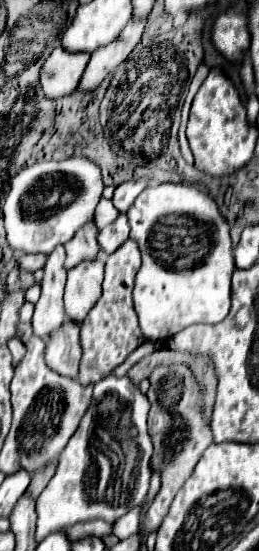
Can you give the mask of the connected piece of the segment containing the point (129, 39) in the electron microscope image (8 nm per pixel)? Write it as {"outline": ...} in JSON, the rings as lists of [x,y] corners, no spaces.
{"outline":[[[131,19],[125,29],[121,31],[121,35],[117,39],[113,39],[109,45],[97,49],[91,53],[91,59],[89,59],[89,65],[81,77],[81,83],[77,87],[77,91],[83,91],[83,93],[89,93],[93,89],[97,89],[97,85],[117,67],[121,65],[127,55],[133,51],[133,47],[139,43],[141,35],[143,35],[143,29],[145,29],[145,19],[141,21],[135,21]]]}

